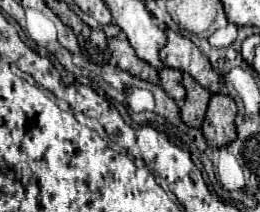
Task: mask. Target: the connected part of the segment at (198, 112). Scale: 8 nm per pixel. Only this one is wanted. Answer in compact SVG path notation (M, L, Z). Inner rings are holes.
M187 72L183 74L183 86L187 90L187 98L185 98L185 104L181 108L181 118L187 126L201 128L201 124L205 120L211 92L205 90L203 86L199 86Z

